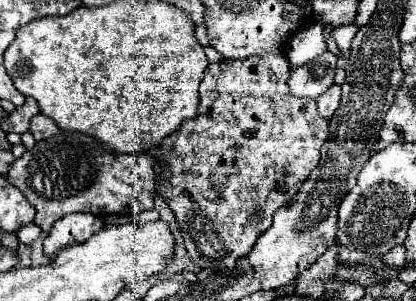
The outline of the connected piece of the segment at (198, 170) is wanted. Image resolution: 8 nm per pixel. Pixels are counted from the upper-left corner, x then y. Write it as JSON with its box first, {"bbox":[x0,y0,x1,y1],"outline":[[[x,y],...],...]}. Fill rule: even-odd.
{"bbox":[154,52,328,268],"outline":[[[262,52],[244,60],[222,60],[218,64],[210,64],[204,72],[204,80],[200,84],[200,110],[198,116],[192,120],[184,120],[182,126],[172,132],[170,136],[166,136],[160,146],[158,146],[158,154],[156,154],[156,164],[154,164],[154,172],[156,172],[156,192],[164,198],[164,202],[170,206],[170,210],[176,216],[178,228],[182,232],[186,250],[190,254],[190,258],[194,260],[194,264],[198,268],[224,268],[224,260],[236,260],[240,256],[246,256],[246,252],[252,250],[252,246],[256,244],[260,232],[264,232],[266,228],[270,228],[272,224],[272,216],[278,208],[282,208],[284,204],[288,204],[296,192],[300,190],[300,186],[304,184],[304,180],[310,176],[310,172],[318,166],[320,160],[320,148],[328,138],[328,120],[324,120],[318,114],[316,102],[314,100],[296,100],[290,92],[288,92],[288,58],[284,58],[282,52]]]}

